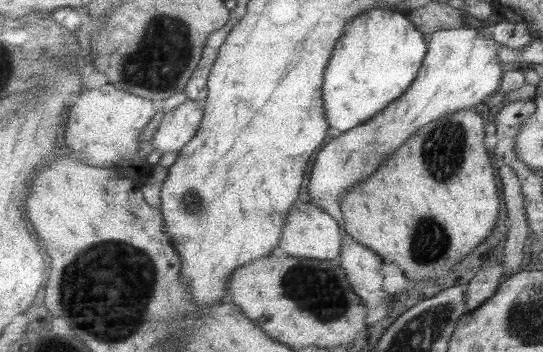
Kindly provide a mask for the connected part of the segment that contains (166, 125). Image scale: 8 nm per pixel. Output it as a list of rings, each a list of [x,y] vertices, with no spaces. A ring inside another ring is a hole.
[[[189,99],[176,109],[166,112],[151,145],[160,153],[179,153],[183,147],[196,137],[205,116],[207,100]]]

